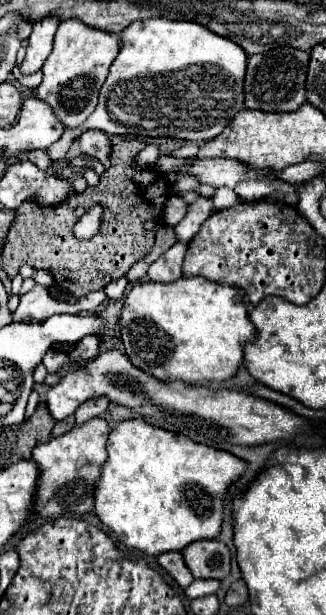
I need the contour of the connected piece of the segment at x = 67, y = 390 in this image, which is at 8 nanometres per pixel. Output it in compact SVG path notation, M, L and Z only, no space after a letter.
M106 350L94 360L90 360L86 366L64 374L60 382L50 386L50 390L46 392L46 406L54 420L64 420L66 416L74 414L84 400L96 396L108 396L112 402L134 408L138 414L142 414L144 420L156 420L156 426L162 426L172 432L184 432L188 438L210 446L220 446L224 442L256 446L276 440L290 440L294 438L294 434L306 432L310 428L304 418L294 416L278 404L256 398L248 392L190 386L182 380L162 382L132 366L132 362L118 350Z

